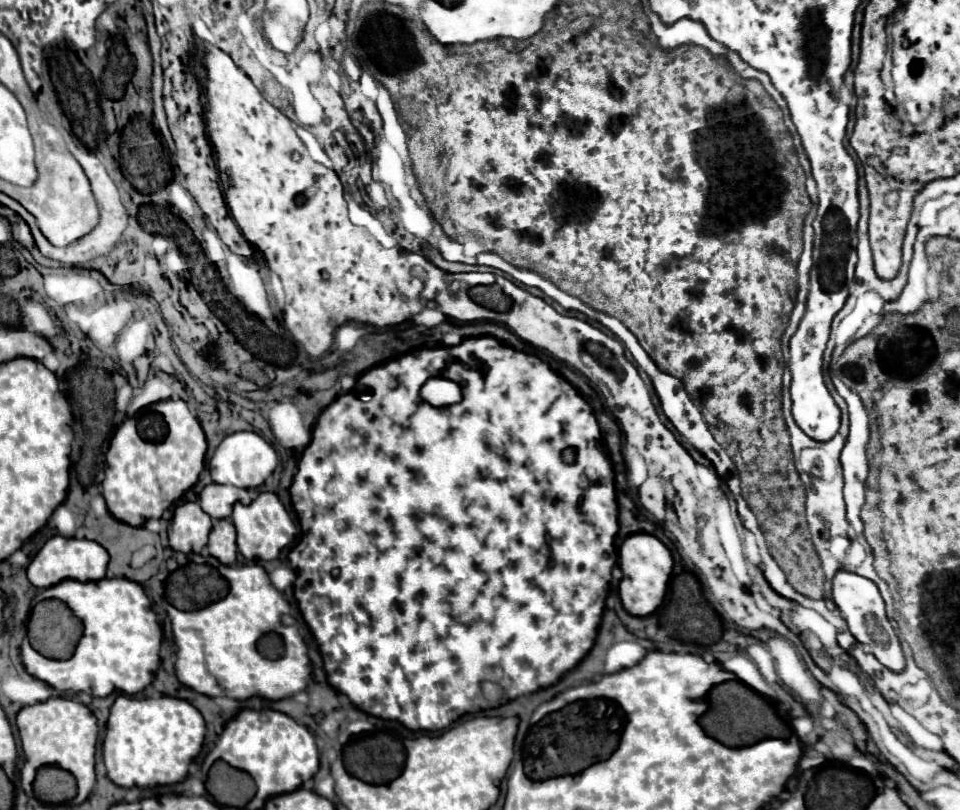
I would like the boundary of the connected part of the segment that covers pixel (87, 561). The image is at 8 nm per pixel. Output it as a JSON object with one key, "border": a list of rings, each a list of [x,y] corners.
{"border":[[[53,536],[45,542],[45,546],[35,554],[27,568],[27,578],[35,588],[49,588],[63,580],[77,580],[77,582],[91,582],[101,580],[105,576],[109,562],[109,554],[103,546],[93,540],[79,540],[79,538],[63,538]]]}

